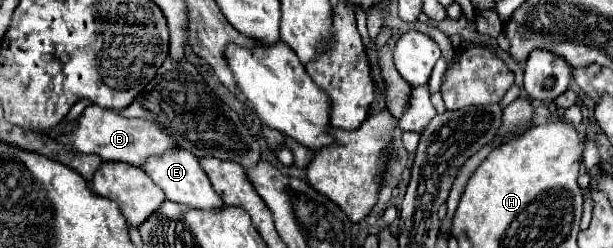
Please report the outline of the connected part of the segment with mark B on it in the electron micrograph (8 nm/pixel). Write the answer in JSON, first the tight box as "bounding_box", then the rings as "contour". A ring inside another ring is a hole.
{"bounding_box":[58,106,174,166],"contour":[[[86,106],[78,120],[72,124],[72,130],[58,134],[60,144],[68,144],[84,154],[98,154],[102,160],[118,160],[134,166],[142,166],[148,156],[156,156],[174,146],[170,136],[166,136],[160,128],[154,128],[150,120],[140,118],[124,118],[114,110],[106,110],[100,106]]]}

